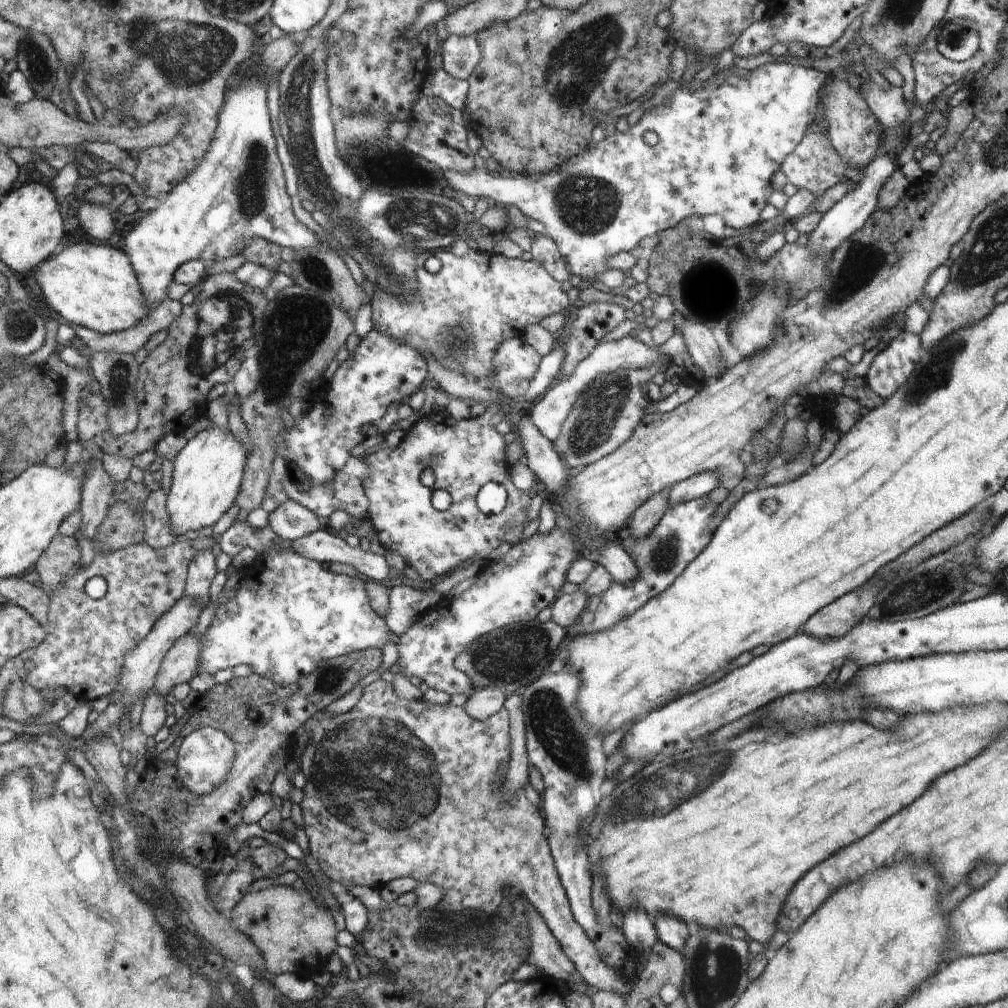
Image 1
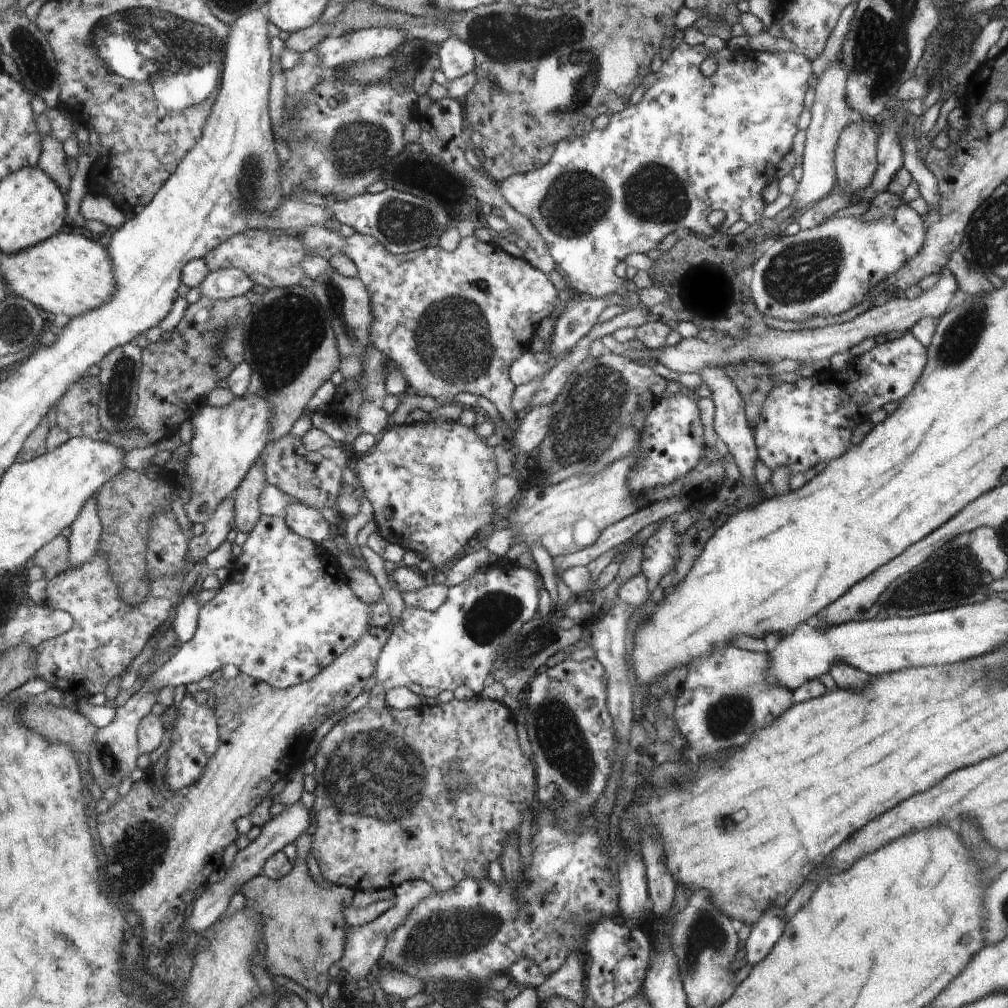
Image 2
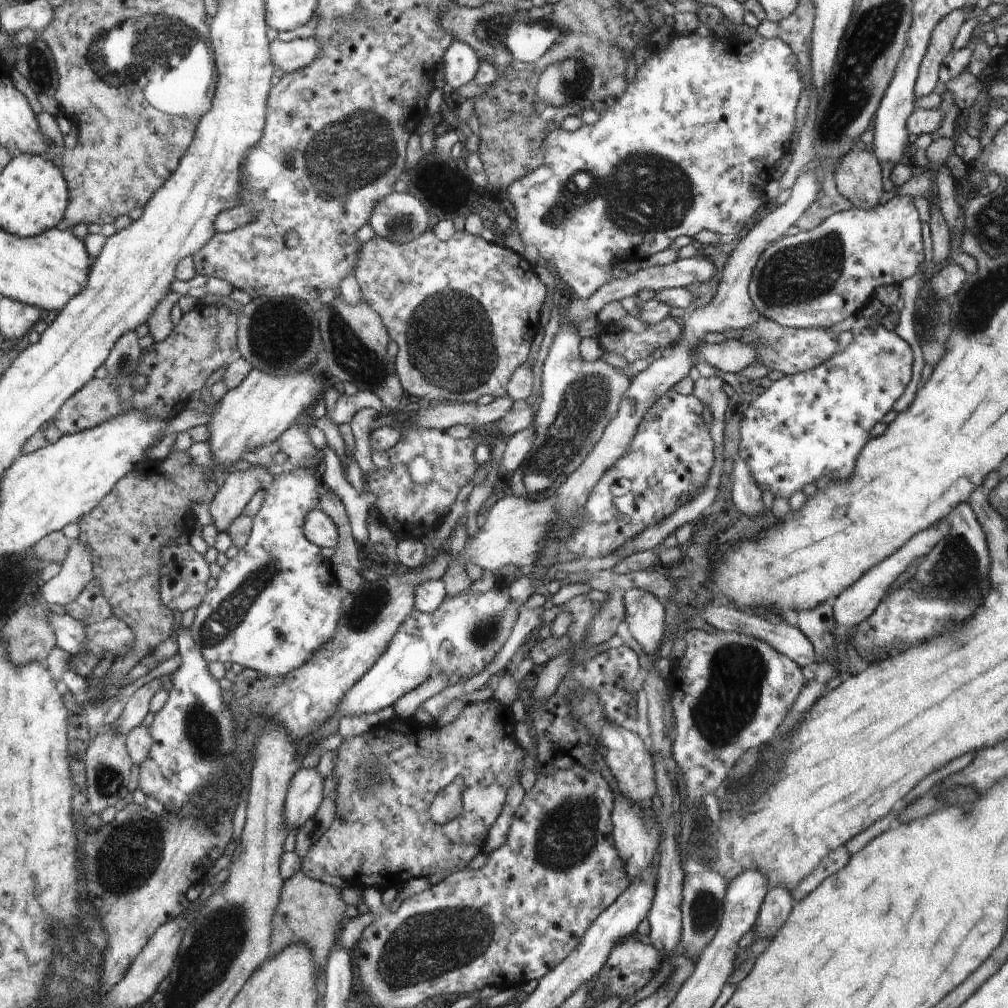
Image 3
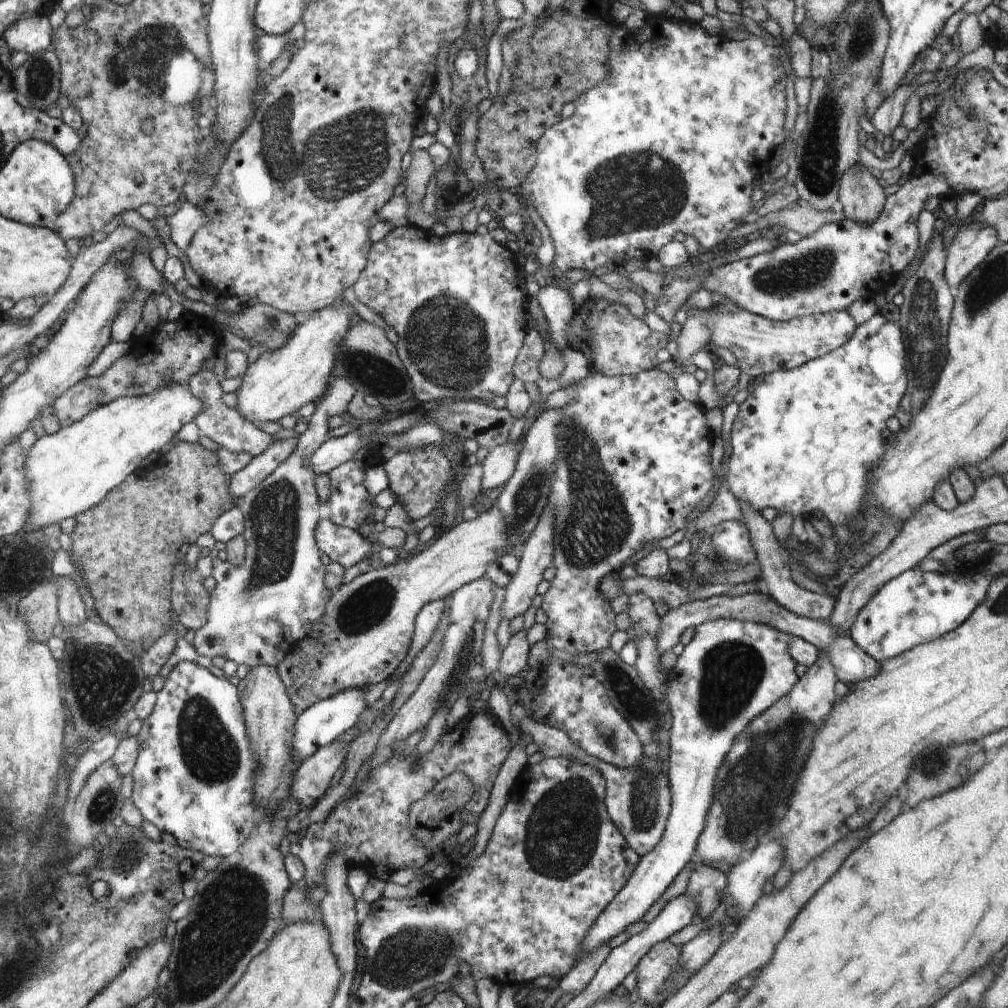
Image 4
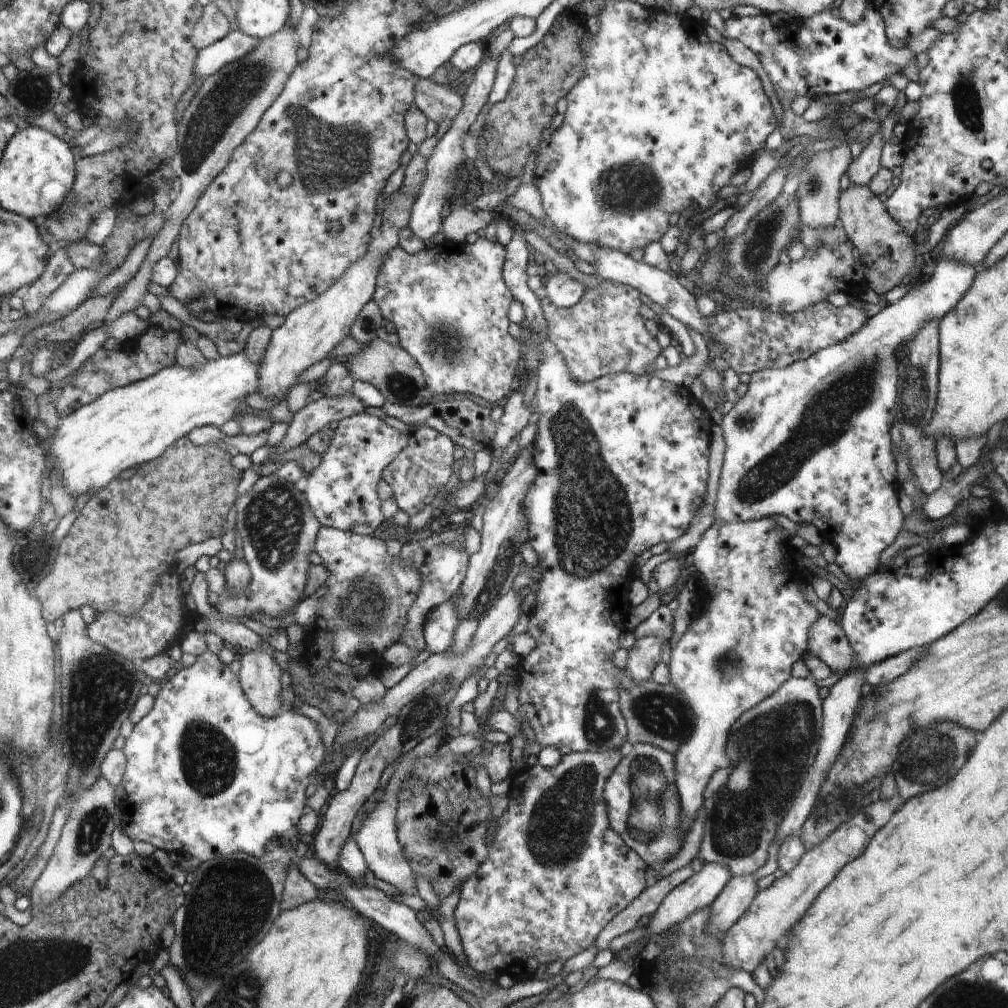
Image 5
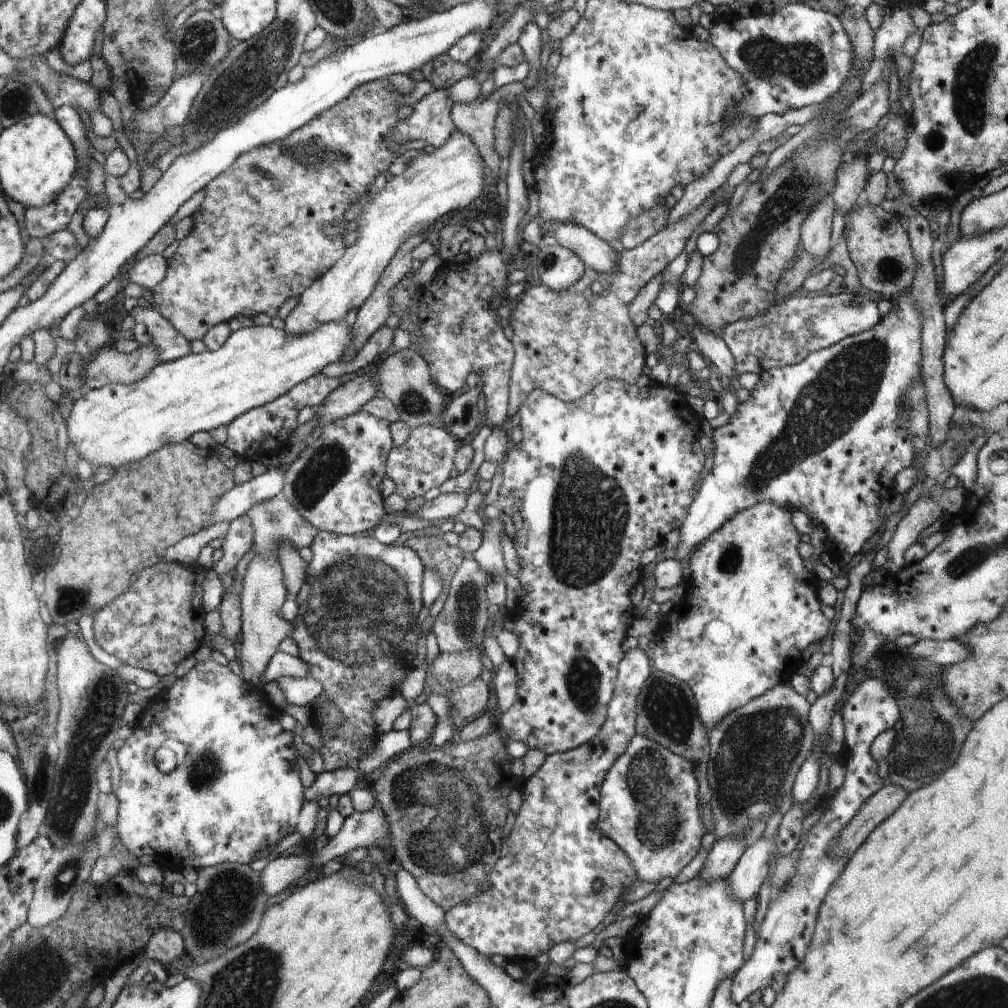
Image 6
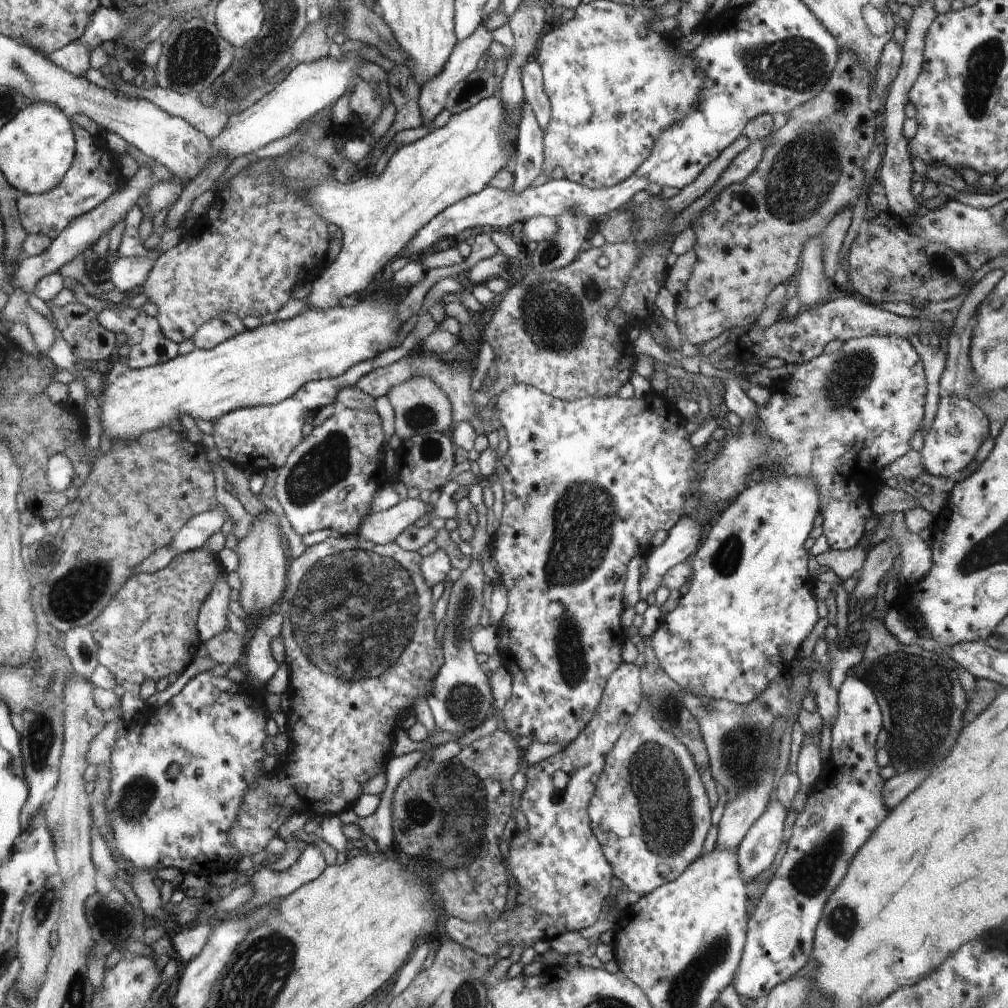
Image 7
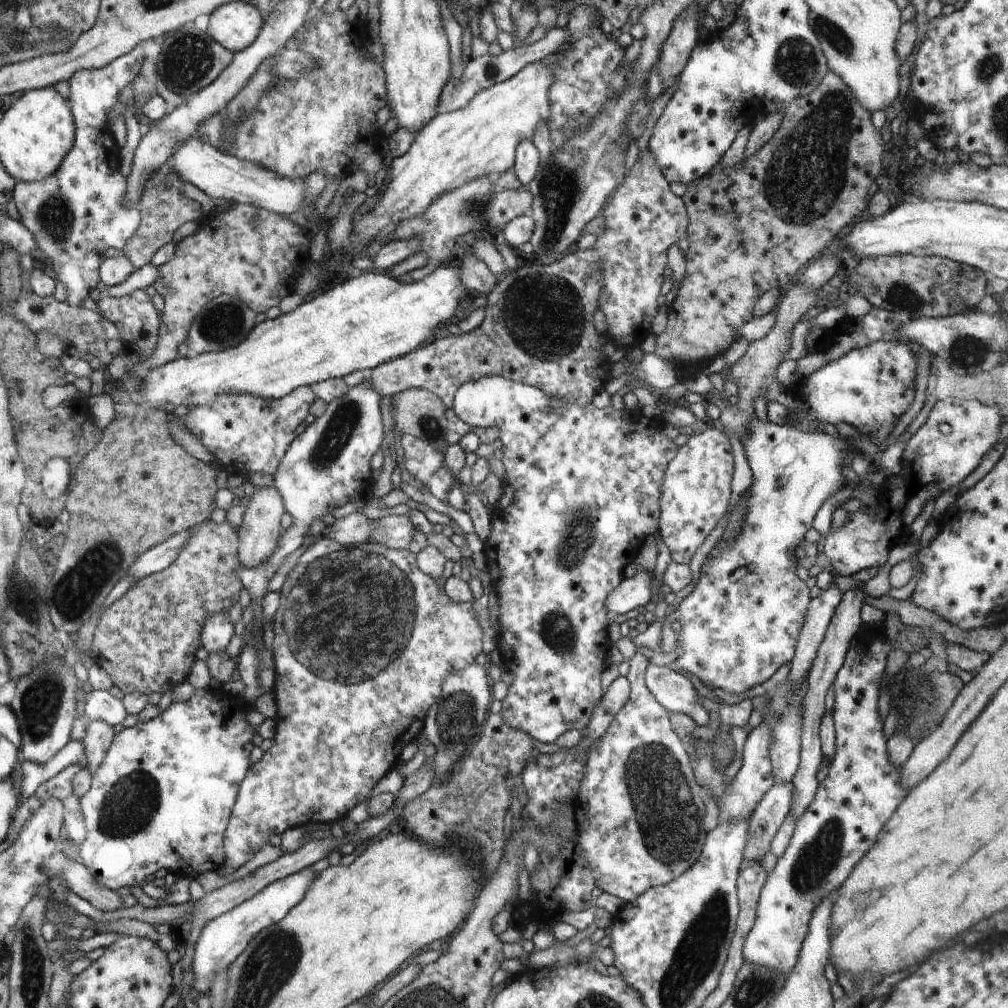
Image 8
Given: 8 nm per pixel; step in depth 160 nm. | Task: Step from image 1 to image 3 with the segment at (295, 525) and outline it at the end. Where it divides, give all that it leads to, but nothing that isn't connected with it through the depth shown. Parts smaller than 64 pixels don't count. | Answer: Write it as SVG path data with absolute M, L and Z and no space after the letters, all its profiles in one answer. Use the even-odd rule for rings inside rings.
M320 508L312 510L306 516L304 531L309 541L319 547L336 548L339 544L340 536L337 526L333 519Z

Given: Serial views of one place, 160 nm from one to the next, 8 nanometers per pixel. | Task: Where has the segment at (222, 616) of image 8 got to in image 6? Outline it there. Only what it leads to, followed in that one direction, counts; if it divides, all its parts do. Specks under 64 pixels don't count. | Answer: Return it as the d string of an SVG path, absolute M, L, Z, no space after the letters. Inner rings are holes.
M244 515L232 520L221 547L224 556L218 562L214 562L211 569L216 572L219 579L222 578L222 575L236 568L242 558L253 550L253 546L254 528L250 518Z

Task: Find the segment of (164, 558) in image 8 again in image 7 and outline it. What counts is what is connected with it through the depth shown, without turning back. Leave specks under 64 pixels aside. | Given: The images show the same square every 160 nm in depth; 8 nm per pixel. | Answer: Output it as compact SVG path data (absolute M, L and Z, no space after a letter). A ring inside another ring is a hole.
M219 504L208 513L197 514L182 526L170 545L180 553L204 547L208 538L222 528L226 513L226 509Z

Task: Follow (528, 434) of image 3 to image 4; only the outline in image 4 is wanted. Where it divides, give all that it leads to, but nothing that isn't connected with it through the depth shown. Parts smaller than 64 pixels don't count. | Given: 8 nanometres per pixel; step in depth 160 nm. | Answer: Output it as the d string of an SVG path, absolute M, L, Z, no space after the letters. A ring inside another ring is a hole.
M521 441L504 443L493 448L485 457L481 465L483 475L481 478L482 490L487 488L498 488L506 484L512 474L519 457Z

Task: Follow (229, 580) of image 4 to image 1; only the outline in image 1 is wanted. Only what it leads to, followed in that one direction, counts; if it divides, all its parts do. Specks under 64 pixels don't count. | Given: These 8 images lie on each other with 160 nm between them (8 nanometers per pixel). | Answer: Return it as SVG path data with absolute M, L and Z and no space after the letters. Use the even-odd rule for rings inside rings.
M288 540L267 553L258 553L252 566L244 572L242 587L236 590L238 596L220 607L204 634L199 674L215 674L218 670L248 664L258 675L279 685L290 685L312 673L324 660L353 651L382 649L390 642L391 630L372 607L366 578L328 572L321 563L290 551Z

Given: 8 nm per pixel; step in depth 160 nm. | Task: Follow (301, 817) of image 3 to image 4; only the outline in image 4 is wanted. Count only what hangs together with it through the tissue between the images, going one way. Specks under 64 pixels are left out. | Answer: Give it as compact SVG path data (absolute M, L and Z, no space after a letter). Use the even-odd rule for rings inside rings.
M334 741L332 744L328 744L324 748L318 749L316 753L308 758L308 760L299 764L299 767L293 774L291 789L291 795L298 802L301 802L303 811L299 811L299 813L308 812L308 809L314 807L315 804L323 797L323 794L330 787L330 782L332 782L332 778L334 778L336 770L340 768L344 758L346 758L347 752L345 750L347 749L345 748L348 748L350 743L351 741L347 744Z

